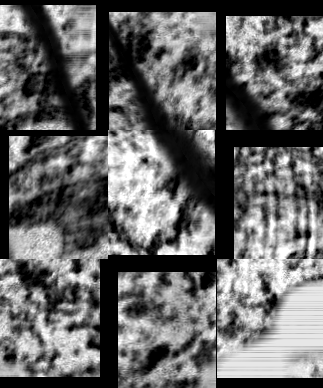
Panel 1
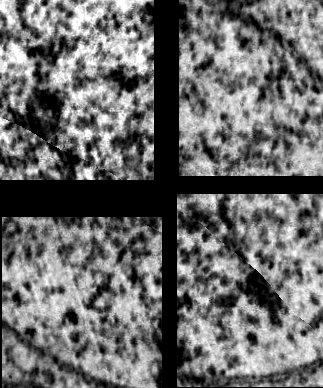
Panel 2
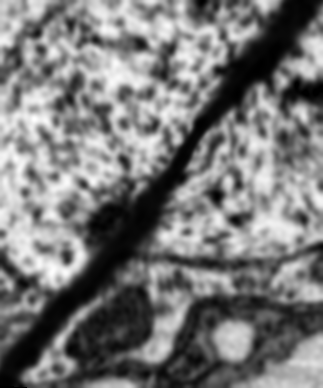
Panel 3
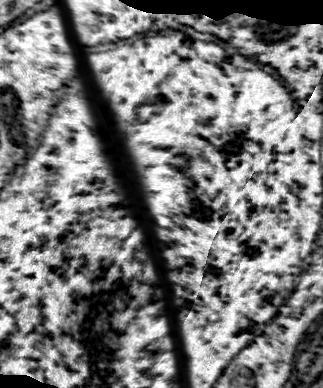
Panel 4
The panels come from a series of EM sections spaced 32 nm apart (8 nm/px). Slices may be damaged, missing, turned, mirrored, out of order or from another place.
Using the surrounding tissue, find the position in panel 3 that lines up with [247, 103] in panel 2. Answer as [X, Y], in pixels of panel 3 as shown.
[102, 66]

